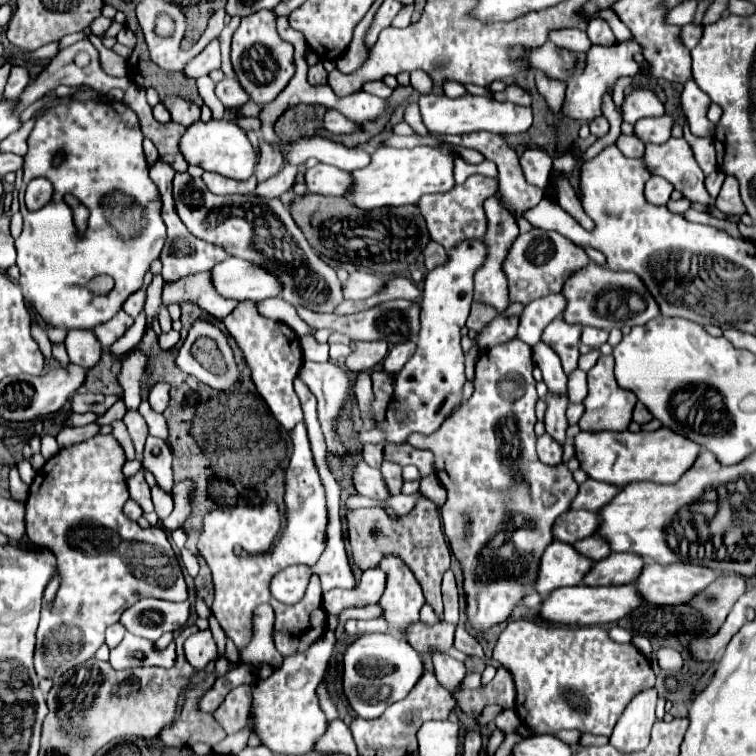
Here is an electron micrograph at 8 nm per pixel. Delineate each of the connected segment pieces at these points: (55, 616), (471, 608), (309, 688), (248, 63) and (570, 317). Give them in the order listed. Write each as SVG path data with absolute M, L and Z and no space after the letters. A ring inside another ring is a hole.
M97 435L83 443L75 443L67 449L61 449L37 471L31 483L25 517L27 539L31 543L45 545L55 555L57 571L61 577L59 591L55 599L43 607L41 623L37 629L37 649L33 661L37 665L37 671L41 669L39 677L57 681L67 669L91 659L105 641L105 629L117 623L119 615L139 599L187 599L187 585L177 555L169 545L167 533L159 527L141 529L123 513L123 505L129 499L125 477L121 473L123 463L125 455L119 443L111 435Z
M513 337L509 339L507 343L501 343L501 345L495 345L487 351L481 353L477 365L475 365L475 393L469 401L465 401L455 413L451 419L447 419L433 435L411 435L409 437L409 443L417 449L429 449L433 451L435 455L435 475L439 477L439 481L443 483L443 487L447 489L447 503L441 507L441 515L443 515L443 525L445 525L445 533L451 541L451 549L455 553L455 557L461 561L461 567L463 567L463 575L465 575L465 593L467 593L467 617L471 621L471 625L479 631L483 629L489 629L493 625L499 625L503 621L507 621L511 617L511 611L513 607L521 601L523 597L523 591L527 589L533 589L535 585L535 577L537 577L537 565L539 565L539 559L541 559L541 553L543 549L553 541L551 537L551 525L553 521L565 513L569 509L569 503L571 499L575 497L577 493L577 483L573 481L573 475L569 473L569 469L557 469L557 467L547 467L545 463L539 461L537 453L535 453L535 403L537 403L537 391L535 391L535 379L531 375L533 371L533 357L531 357L531 347L527 343L523 343L519 337ZM465 519L471 519L471 525L469 529L465 529Z
M325 631L323 637L319 637L307 651L285 657L281 669L275 671L271 677L255 679L251 683L253 703L247 717L247 727L239 731L237 735L225 737L215 747L215 751L237 755L241 749L247 747L249 737L255 733L261 745L269 747L275 753L281 753L281 755L311 753L315 741L325 733L325 727L327 727L327 719L323 715L323 709L319 707L317 687L325 675L325 663L331 657L333 647L335 647L335 635L333 631Z
M257 11L241 19L239 29L233 33L231 45L231 63L239 77L241 87L253 97L255 103L273 101L293 77L293 47L283 41L275 31L273 11Z
M591 263L587 269L571 275L565 281L563 295L567 297L567 309L563 311L563 319L567 323L581 323L609 331L609 329L621 329L623 325L629 325L629 321L631 327L643 325L659 315L659 305L655 303L655 299L635 273L623 273L623 271L617 273L597 263Z

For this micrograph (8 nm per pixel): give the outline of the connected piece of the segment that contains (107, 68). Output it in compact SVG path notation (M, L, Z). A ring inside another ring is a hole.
M89 35L89 39L97 45L97 49L101 53L101 67L103 67L103 71L107 75L111 75L111 77L127 77L127 61L123 57L119 57L117 53L113 53L111 49L105 49L101 45L101 39L97 39L93 35Z

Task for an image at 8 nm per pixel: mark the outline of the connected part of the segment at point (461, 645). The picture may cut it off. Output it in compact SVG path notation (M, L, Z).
M457 626L454 635L453 646L464 652L468 657L480 658L485 664L493 665L495 669L505 669L501 663L495 663L495 659L486 659L478 640L468 633L464 627Z

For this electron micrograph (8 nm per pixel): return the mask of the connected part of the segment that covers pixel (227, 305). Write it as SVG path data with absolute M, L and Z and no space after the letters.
M195 273L175 283L165 283L161 293L161 307L169 307L173 303L197 305L199 309L207 311L215 319L227 317L227 313L231 313L233 307L237 305L237 301L223 299L221 295L215 293L209 273Z

